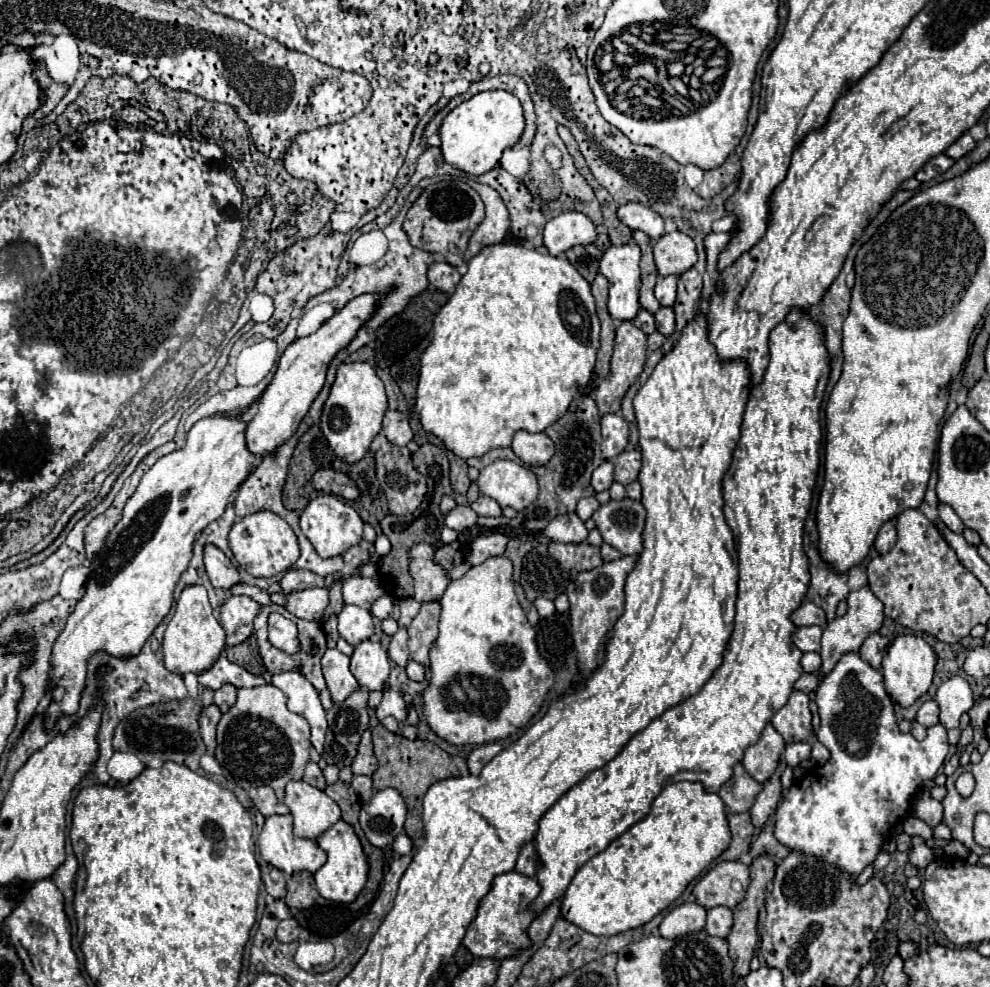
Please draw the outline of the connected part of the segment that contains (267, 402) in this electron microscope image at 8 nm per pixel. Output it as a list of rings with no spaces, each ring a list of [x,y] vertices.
[[[360,295],[352,299],[344,309],[336,311],[318,331],[314,331],[308,337],[296,339],[282,353],[278,361],[278,369],[258,401],[258,411],[246,427],[246,447],[252,455],[258,457],[274,455],[276,449],[296,433],[302,417],[308,413],[312,401],[316,399],[316,395],[320,393],[326,381],[328,363],[334,359],[334,355],[340,349],[344,349],[352,341],[356,331],[372,317],[374,299],[376,295]]]

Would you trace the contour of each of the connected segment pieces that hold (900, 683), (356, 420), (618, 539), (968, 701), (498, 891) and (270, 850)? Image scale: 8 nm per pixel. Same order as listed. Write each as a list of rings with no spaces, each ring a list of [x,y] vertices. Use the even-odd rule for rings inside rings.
[[[916,635],[896,637],[890,643],[890,647],[884,655],[884,661],[882,661],[884,683],[888,689],[888,695],[894,699],[894,703],[898,703],[902,707],[914,705],[914,701],[930,689],[932,677],[934,677],[934,665],[936,665],[936,655],[922,637],[916,637]]]
[[[344,361],[336,371],[336,379],[330,387],[328,401],[324,403],[320,415],[320,429],[336,457],[340,457],[344,463],[358,463],[368,453],[372,439],[380,433],[382,417],[387,409],[388,400],[384,385],[378,379],[374,367],[364,361]]]
[[[624,497],[620,501],[608,501],[606,505],[600,505],[600,509],[592,515],[604,543],[612,545],[624,555],[638,555],[642,551],[642,529],[644,529],[644,517],[646,511],[640,501],[634,501],[630,497]]]
[[[960,675],[946,679],[936,693],[936,701],[940,705],[940,723],[946,729],[954,729],[960,725],[960,717],[974,705],[972,689],[968,681]]]
[[[508,871],[496,875],[492,881],[492,889],[480,899],[474,921],[468,925],[464,935],[464,945],[474,957],[494,957],[504,959],[512,957],[520,947],[530,947],[530,939],[526,937],[526,929],[534,919],[534,913],[528,911],[528,905],[538,897],[540,887],[536,879],[526,877],[516,871]]]
[[[292,815],[268,817],[262,831],[260,831],[260,837],[258,837],[258,849],[260,849],[260,857],[266,863],[274,865],[276,869],[280,869],[288,875],[296,873],[296,871],[316,873],[316,869],[320,869],[320,865],[324,865],[324,851],[316,845],[316,841],[302,839],[292,833]]]

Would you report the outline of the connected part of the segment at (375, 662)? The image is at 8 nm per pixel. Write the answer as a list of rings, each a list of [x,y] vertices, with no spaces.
[[[366,639],[354,647],[354,653],[350,657],[350,671],[358,679],[360,687],[368,691],[382,689],[390,673],[388,653],[378,641]]]

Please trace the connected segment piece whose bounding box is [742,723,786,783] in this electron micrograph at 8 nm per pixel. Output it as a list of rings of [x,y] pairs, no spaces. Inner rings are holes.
[[[768,723],[758,739],[758,743],[746,747],[744,751],[744,759],[742,759],[742,765],[744,769],[748,771],[750,777],[754,777],[756,781],[764,783],[776,769],[778,765],[778,759],[784,751],[786,743],[784,739],[780,737],[780,733]]]

